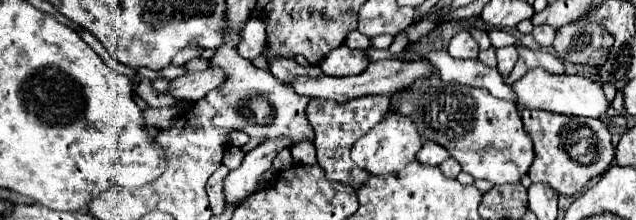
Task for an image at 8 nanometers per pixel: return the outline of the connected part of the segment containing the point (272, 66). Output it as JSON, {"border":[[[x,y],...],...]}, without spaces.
{"border":[[[275,56],[269,64],[269,72],[279,80],[279,82],[291,82],[293,78],[301,76],[301,74],[309,74],[313,78],[321,76],[321,68],[319,66],[299,66],[295,60],[291,58],[283,58],[283,56]]]}

